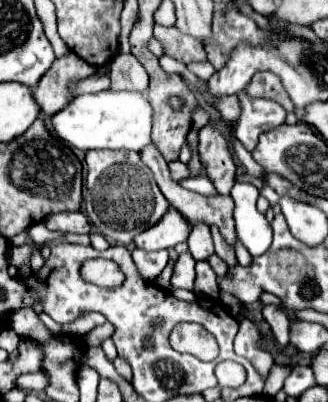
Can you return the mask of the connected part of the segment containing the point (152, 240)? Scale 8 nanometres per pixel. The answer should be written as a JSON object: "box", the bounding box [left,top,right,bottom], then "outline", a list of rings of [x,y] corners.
{"box":[134,207,190,251],"outline":[[[170,207],[168,217],[156,225],[156,229],[146,229],[144,233],[136,235],[134,245],[142,251],[160,251],[160,249],[170,249],[176,247],[178,243],[184,243],[190,235],[190,225],[176,213],[176,209]]]}

